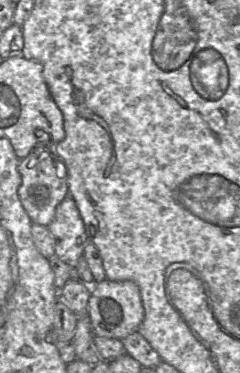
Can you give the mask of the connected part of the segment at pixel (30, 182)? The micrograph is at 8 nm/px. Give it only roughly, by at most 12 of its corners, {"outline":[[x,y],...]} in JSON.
{"outline":[[52,144],[18,164],[18,195],[32,223],[51,223],[69,196]]}

